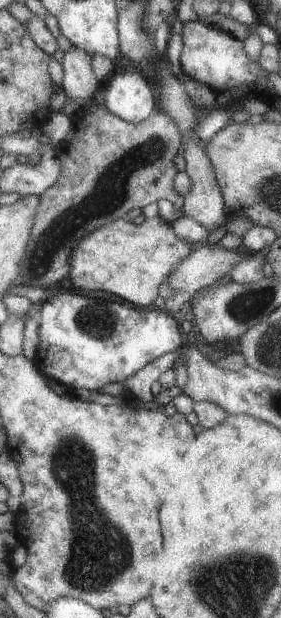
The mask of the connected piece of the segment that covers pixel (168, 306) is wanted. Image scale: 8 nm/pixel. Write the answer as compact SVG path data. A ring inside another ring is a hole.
M218 242L214 244L204 244L202 247L196 248L191 251L183 260L180 260L170 273L169 280L166 282L171 288L173 293L169 294L169 297L163 300L162 311L168 315L177 317L180 306L183 303L189 304L191 297L200 288L208 286L220 279L224 274L228 274L232 266L237 264L243 259L242 253L247 251L238 248L227 250L218 245Z

